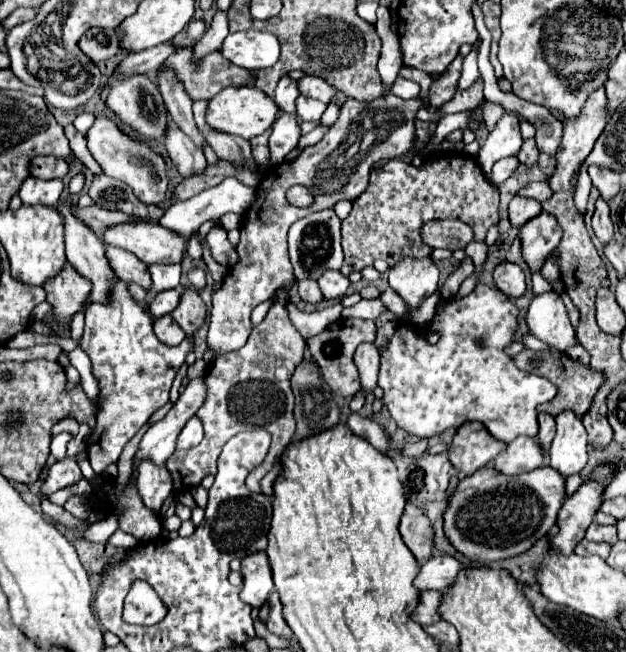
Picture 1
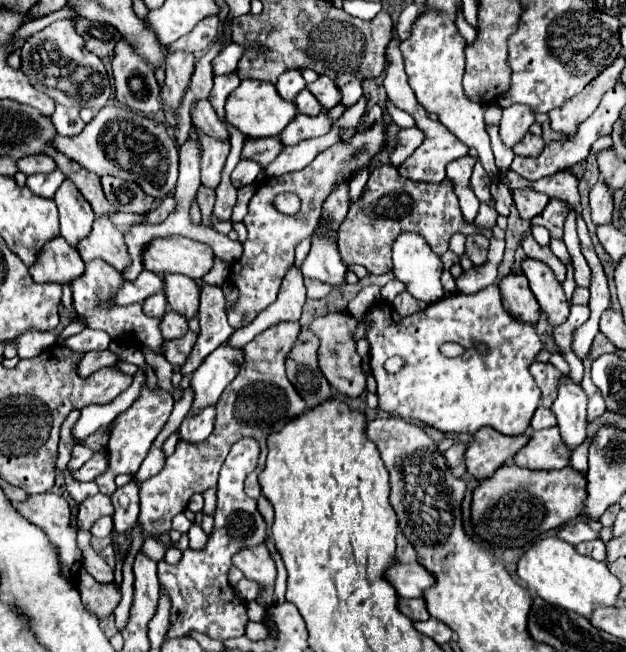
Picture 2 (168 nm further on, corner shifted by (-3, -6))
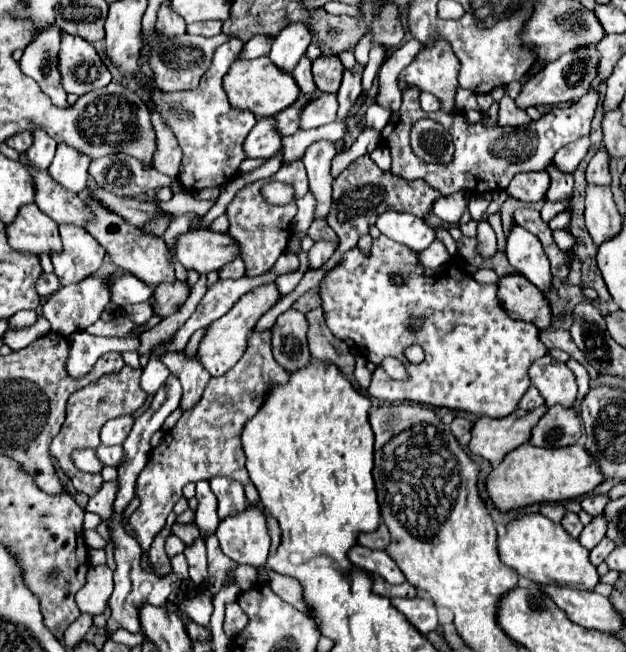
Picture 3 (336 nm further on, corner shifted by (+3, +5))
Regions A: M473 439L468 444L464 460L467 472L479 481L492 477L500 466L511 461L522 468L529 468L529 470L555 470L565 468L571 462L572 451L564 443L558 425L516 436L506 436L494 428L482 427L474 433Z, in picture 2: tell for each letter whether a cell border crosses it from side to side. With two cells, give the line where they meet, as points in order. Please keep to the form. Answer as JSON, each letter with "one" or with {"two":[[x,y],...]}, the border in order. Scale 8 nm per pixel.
{"A":{"two":[[529,432],[529,440],[513,456],[513,460]]}}

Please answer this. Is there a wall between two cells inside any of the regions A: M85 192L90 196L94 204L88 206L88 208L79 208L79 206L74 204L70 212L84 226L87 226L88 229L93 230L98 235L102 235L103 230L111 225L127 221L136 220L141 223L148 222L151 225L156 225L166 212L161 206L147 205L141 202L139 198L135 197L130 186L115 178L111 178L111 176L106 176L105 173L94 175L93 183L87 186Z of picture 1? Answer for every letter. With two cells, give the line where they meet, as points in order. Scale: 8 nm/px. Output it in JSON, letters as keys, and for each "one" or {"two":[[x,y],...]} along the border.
{"A":{"two":[[94,204],[122,212],[134,219]]}}

